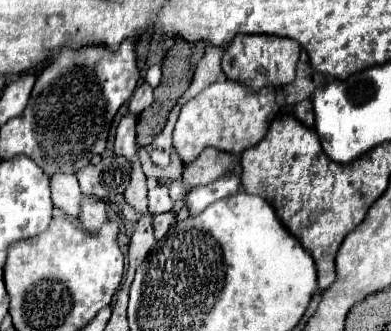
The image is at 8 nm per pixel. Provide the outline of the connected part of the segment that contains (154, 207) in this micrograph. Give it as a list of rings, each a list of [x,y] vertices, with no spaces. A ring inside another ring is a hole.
[[[157,184],[157,186],[149,188],[149,212],[151,214],[171,212],[173,206],[175,206],[175,202],[171,200],[165,184]]]

